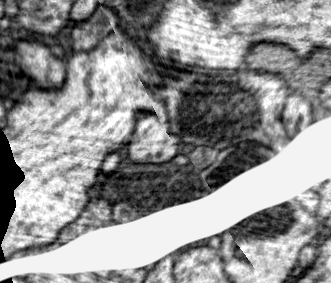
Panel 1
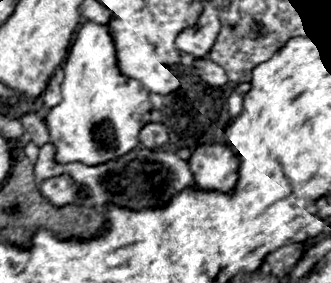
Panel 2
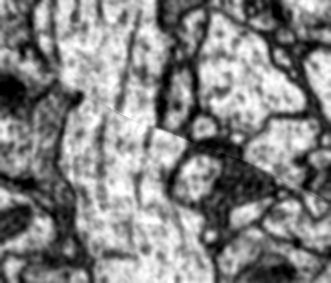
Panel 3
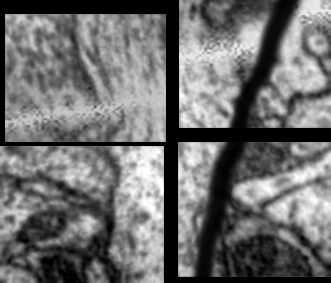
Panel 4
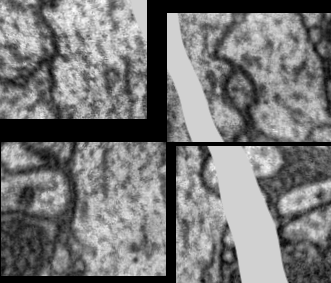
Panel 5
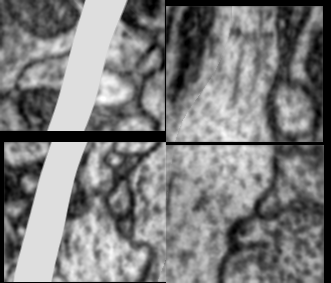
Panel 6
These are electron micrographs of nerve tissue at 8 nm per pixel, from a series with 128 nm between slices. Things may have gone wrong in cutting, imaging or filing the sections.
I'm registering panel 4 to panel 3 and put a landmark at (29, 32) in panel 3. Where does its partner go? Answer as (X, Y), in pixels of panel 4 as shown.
(78, 74)

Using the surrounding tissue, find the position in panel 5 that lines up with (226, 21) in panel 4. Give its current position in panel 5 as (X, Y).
(245, 26)

